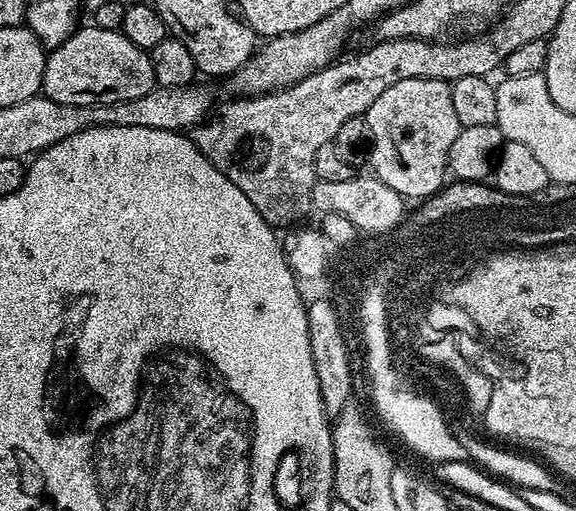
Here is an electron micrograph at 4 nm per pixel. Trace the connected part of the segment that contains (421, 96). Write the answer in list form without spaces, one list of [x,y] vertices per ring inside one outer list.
[[[408,78],[388,86],[364,117],[368,129],[368,164],[384,186],[392,186],[407,201],[421,202],[441,190],[448,180],[452,142],[462,124],[452,106],[450,84],[445,80]]]

